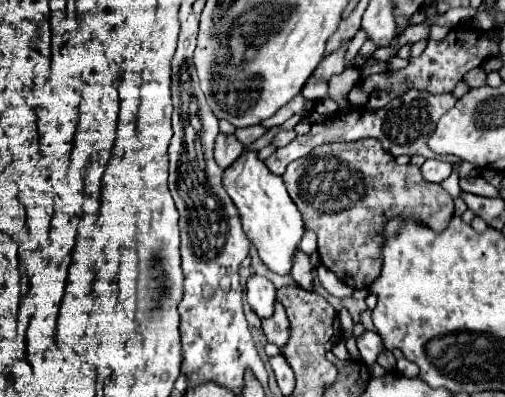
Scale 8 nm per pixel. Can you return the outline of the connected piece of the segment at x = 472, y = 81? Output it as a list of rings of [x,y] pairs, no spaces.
[[[476,67],[472,71],[468,71],[464,75],[464,81],[470,85],[470,87],[482,87],[486,83],[486,71],[482,67]]]

